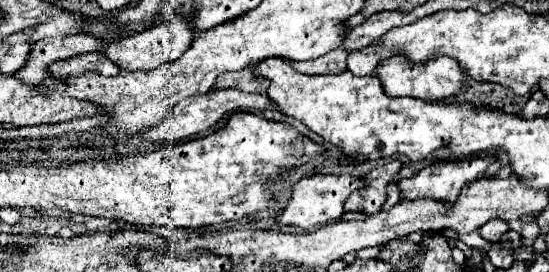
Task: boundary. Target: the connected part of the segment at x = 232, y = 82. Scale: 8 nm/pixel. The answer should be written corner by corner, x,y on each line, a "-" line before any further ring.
248,66
248,68
238,70
238,72
224,72
224,74
220,74
220,78
216,78
216,84
212,86
212,92
220,90
220,88
238,88
238,90
250,92
250,84
252,84
254,92
264,92
266,90
264,80
254,76
252,68

